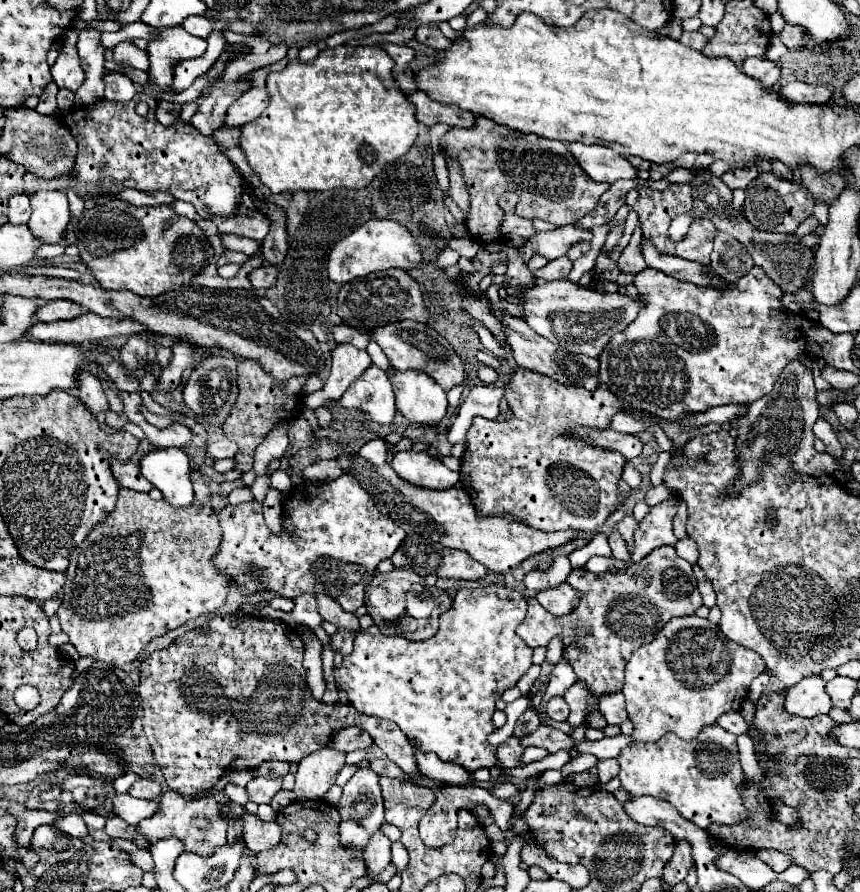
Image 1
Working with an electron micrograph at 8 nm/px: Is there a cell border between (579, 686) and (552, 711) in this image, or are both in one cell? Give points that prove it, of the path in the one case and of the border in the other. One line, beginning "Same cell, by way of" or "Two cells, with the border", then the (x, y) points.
Two cells, with the border (563, 696), (565, 698), (565, 701), (570, 706), (570, 714), (567, 718), (567, 721)

